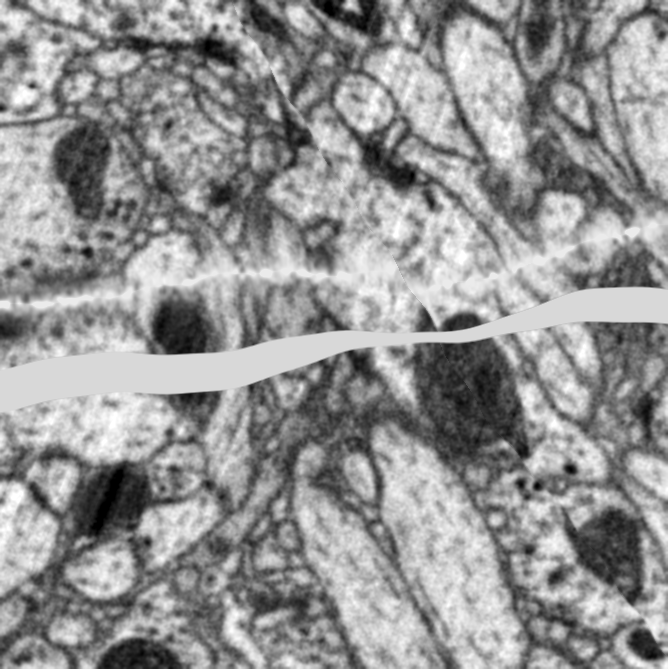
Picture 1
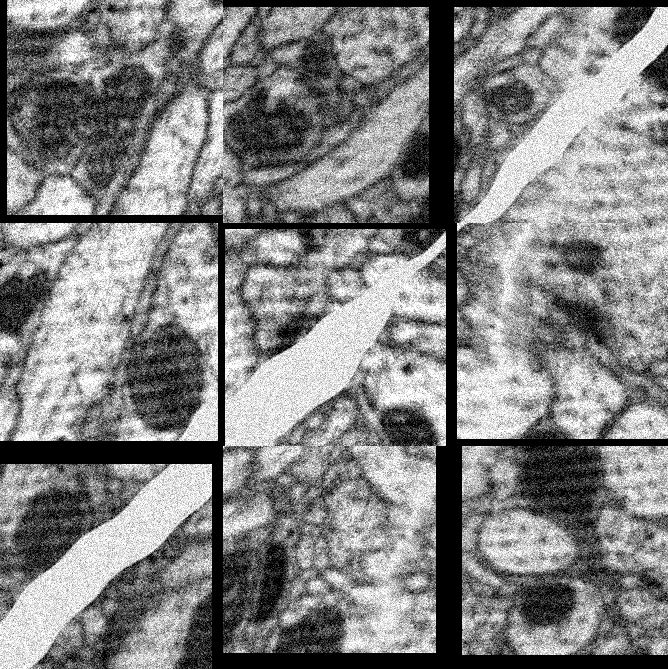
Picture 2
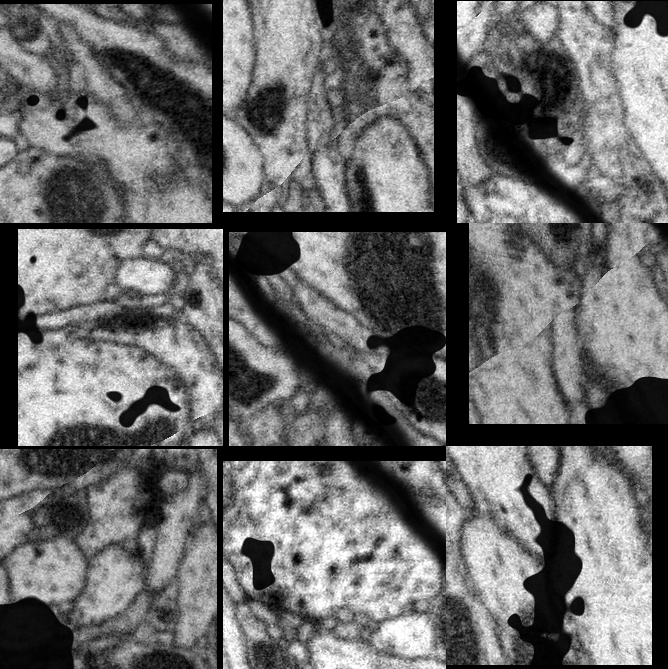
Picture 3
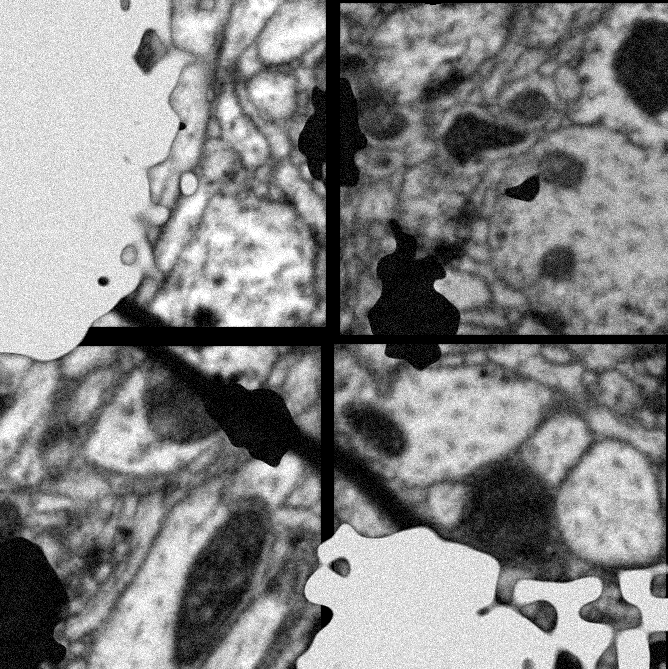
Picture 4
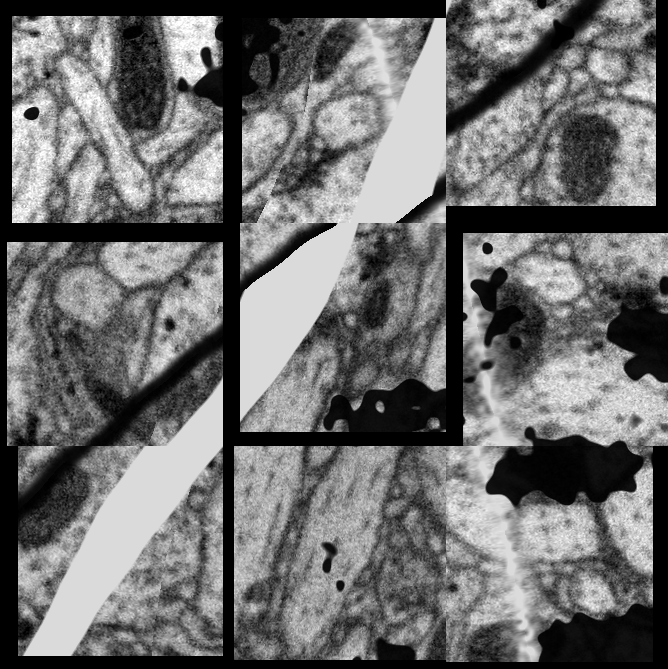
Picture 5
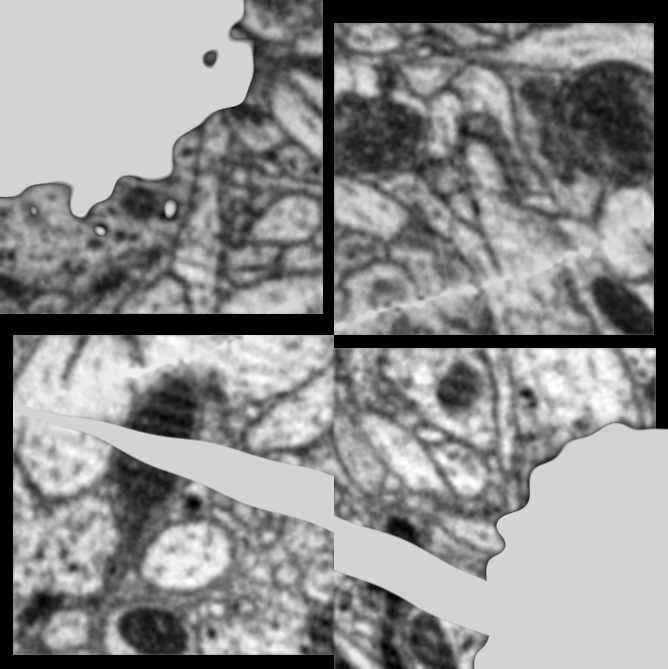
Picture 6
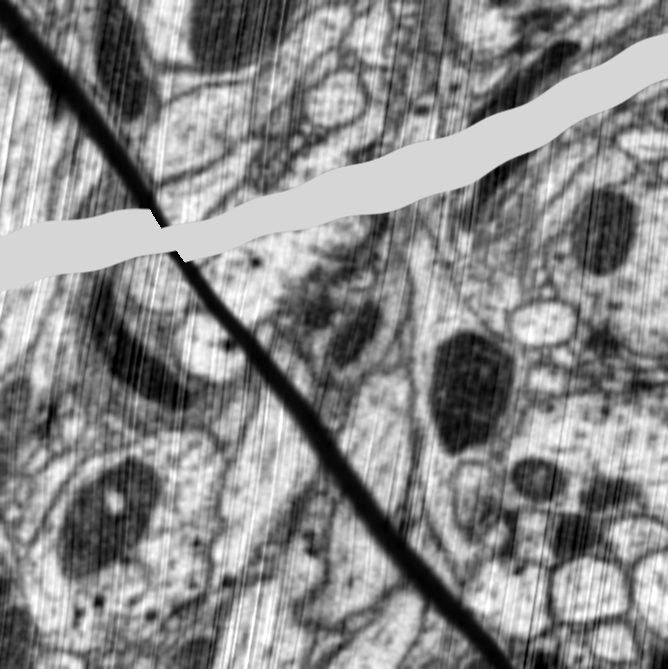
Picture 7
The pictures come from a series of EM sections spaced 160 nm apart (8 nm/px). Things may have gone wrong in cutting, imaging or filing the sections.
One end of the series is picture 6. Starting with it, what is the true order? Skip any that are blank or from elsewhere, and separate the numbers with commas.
6, 2, 4, 1, 5, 7, 3

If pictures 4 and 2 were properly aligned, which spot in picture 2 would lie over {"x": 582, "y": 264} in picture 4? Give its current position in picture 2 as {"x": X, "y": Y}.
{"x": 617, "y": 259}

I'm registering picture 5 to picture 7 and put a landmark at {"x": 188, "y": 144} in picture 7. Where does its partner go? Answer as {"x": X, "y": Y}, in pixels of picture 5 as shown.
{"x": 204, "y": 190}

